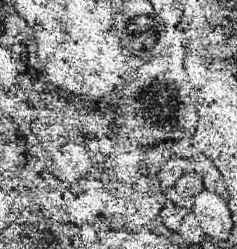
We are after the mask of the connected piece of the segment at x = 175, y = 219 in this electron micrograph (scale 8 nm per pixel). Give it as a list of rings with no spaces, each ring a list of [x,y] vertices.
[[[167,204],[167,206],[163,208],[163,212],[159,214],[159,220],[163,222],[163,226],[165,226],[169,232],[177,232],[177,228],[179,228],[179,224],[181,224],[181,220],[183,220],[183,212],[181,212],[181,208],[177,208],[177,206],[173,206],[173,204]]]

